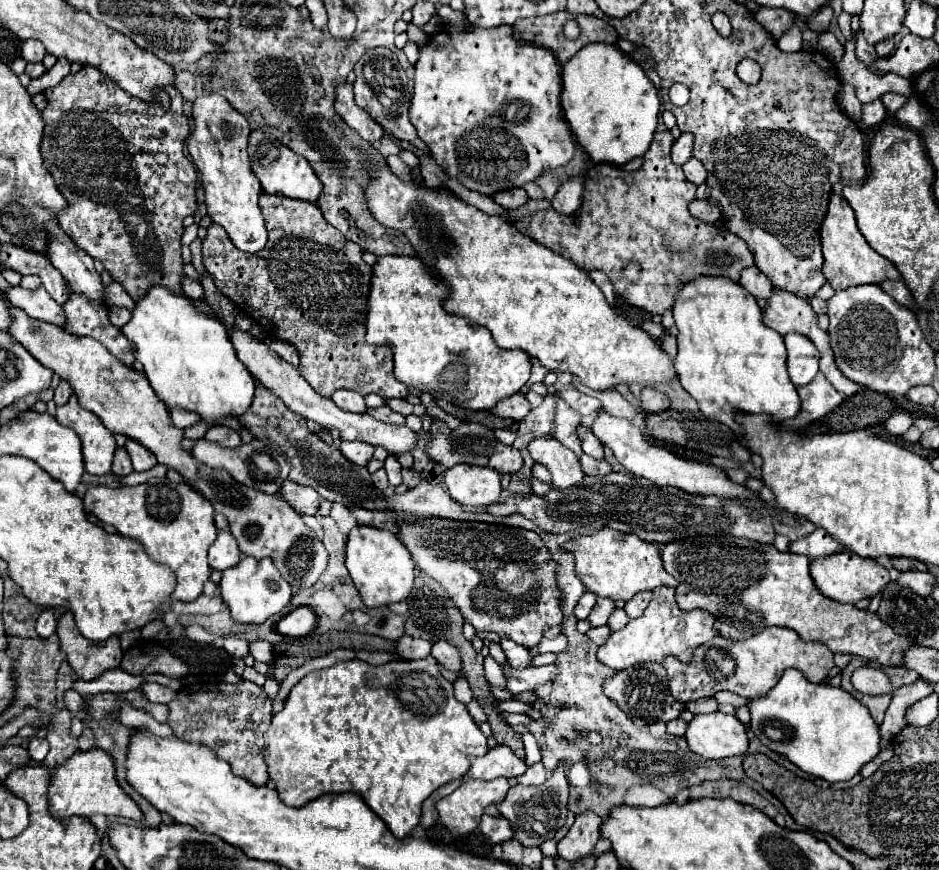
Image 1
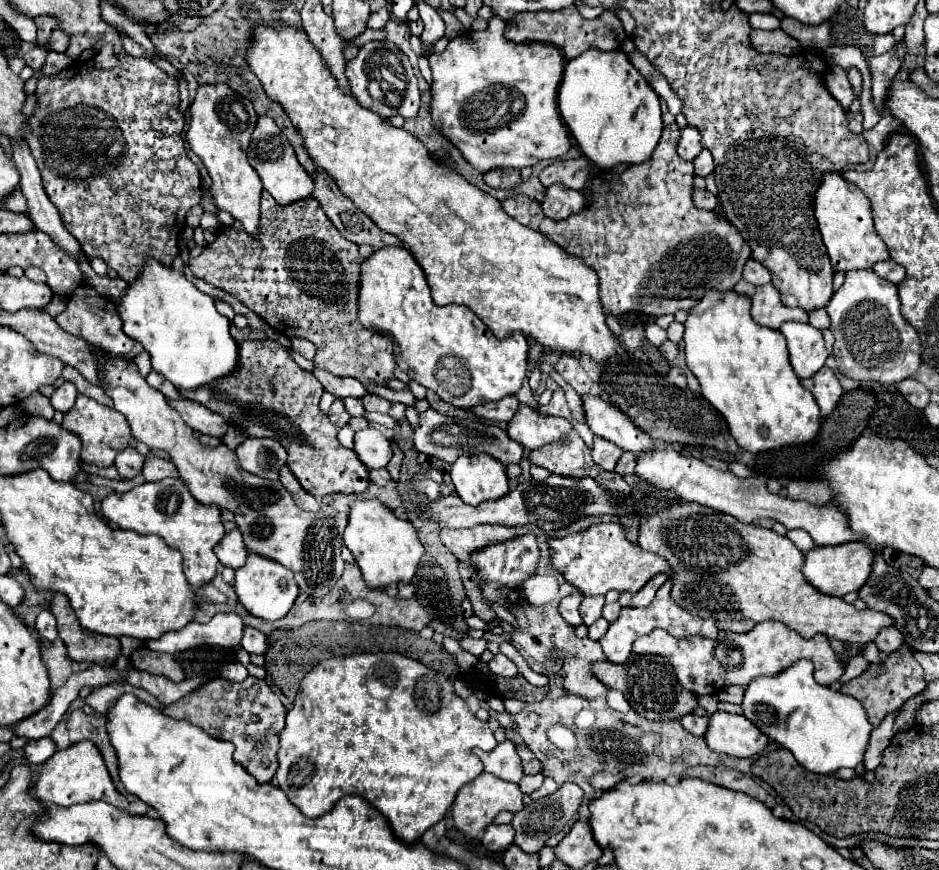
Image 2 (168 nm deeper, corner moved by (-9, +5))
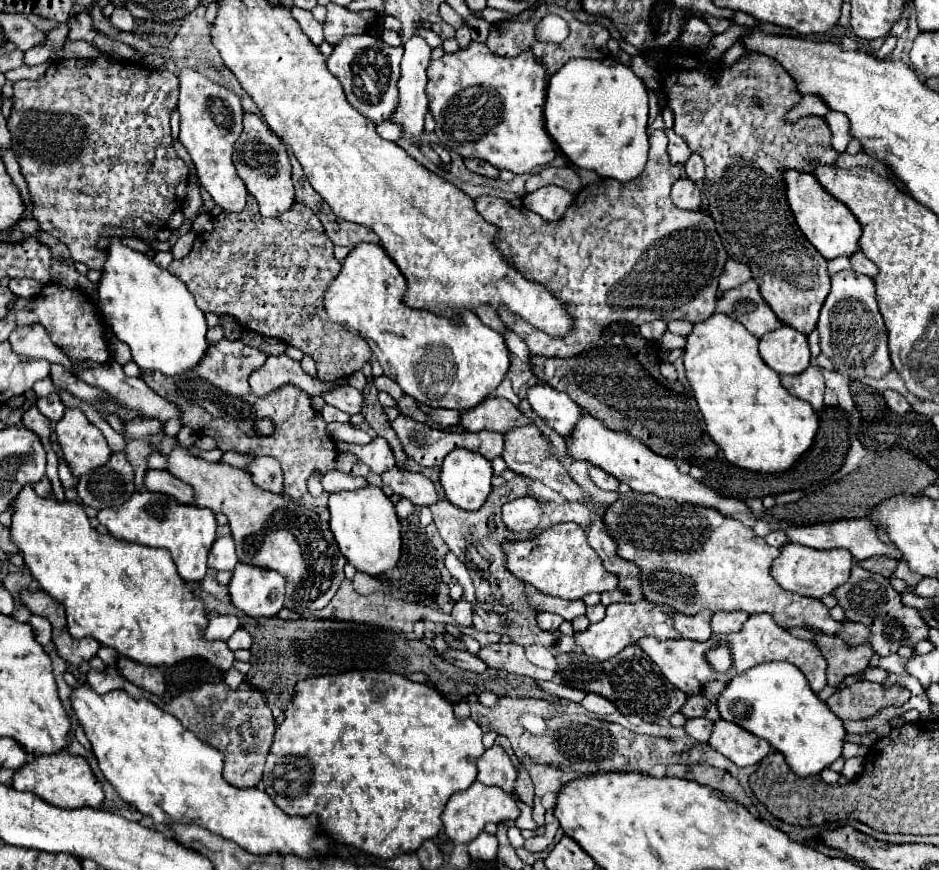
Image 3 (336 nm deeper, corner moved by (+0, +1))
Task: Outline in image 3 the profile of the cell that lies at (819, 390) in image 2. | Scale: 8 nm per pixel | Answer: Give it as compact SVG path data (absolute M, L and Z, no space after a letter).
M810 365L802 375L780 375L780 383L796 397L808 401L814 411L820 411L824 405L824 377L816 365Z

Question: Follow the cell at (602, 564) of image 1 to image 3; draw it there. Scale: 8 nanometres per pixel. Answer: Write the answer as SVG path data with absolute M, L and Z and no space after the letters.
M576 523L552 525L526 541L506 541L502 543L502 549L506 551L510 573L546 595L580 599L586 593L602 593L618 587L618 577L604 569L598 553L588 545L584 529Z

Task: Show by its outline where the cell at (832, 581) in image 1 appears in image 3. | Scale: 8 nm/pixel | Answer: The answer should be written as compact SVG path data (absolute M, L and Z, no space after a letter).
M788 541L782 549L780 555L776 557L776 561L772 563L772 577L776 579L776 583L782 585L782 589L798 593L798 595L806 595L806 597L824 597L830 595L836 587L840 587L842 583L846 583L846 579L850 577L850 569L852 569L852 555L846 549L832 549L832 551L818 551L818 549L810 549L806 545L796 545L792 541Z

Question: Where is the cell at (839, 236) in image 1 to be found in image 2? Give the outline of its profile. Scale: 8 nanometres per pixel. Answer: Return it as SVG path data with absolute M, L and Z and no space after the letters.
M839 173L823 177L823 183L815 195L815 217L835 271L847 273L857 269L871 269L875 263L891 259L887 245L875 233L869 199L853 183L847 183Z

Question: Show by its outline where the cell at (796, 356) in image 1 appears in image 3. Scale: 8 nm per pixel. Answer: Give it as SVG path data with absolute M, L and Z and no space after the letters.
M788 325L778 327L776 331L760 337L758 343L760 357L776 373L798 375L810 365L810 349L806 335L794 331Z

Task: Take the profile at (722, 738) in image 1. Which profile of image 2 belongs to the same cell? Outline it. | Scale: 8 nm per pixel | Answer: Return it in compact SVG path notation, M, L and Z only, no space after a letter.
M717 711L709 717L705 743L715 753L733 757L753 757L765 749L769 737L763 735L745 715Z

